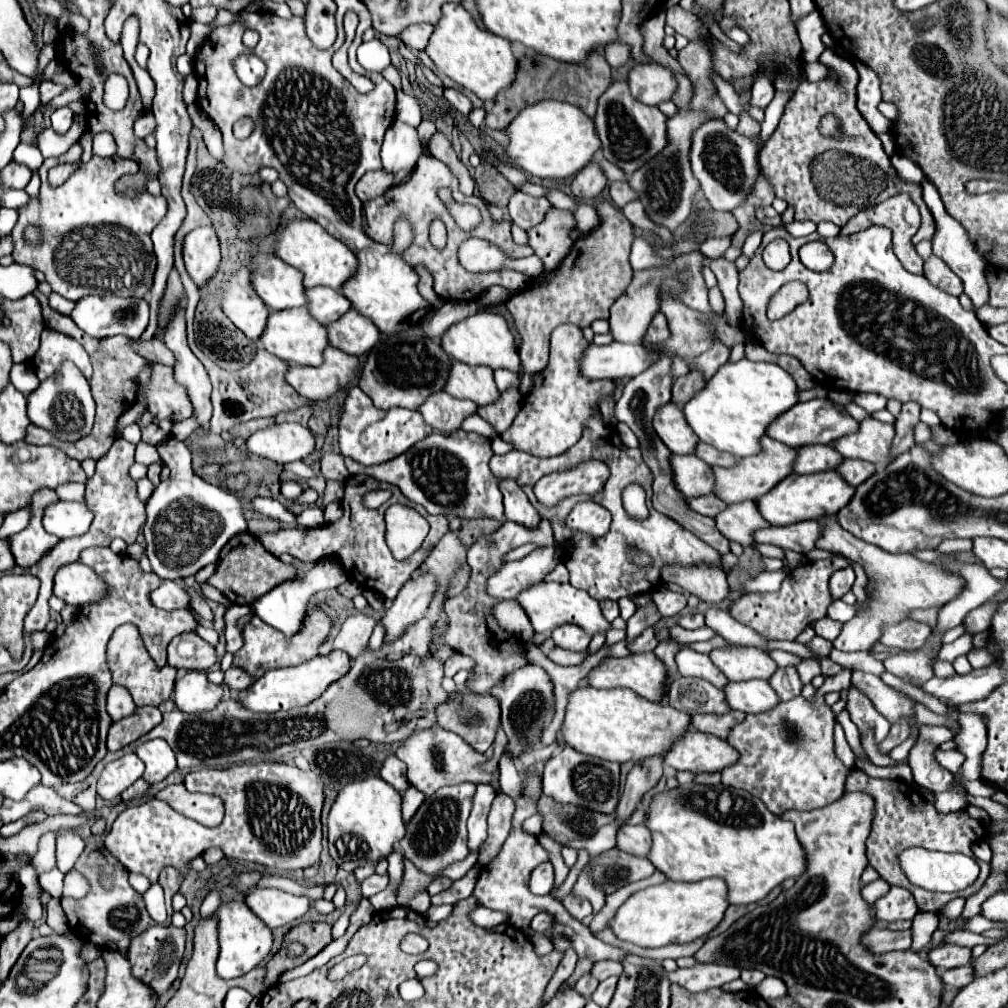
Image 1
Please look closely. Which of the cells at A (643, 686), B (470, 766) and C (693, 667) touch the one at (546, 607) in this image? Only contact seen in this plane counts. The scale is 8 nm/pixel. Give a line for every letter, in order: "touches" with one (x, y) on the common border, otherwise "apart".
A: apart
B: apart
C: apart

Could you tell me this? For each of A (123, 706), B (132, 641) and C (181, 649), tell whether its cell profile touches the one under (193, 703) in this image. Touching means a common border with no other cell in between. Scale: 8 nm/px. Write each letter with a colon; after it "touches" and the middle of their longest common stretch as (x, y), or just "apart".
A: apart
B: touches (174, 687)
C: touches (196, 670)

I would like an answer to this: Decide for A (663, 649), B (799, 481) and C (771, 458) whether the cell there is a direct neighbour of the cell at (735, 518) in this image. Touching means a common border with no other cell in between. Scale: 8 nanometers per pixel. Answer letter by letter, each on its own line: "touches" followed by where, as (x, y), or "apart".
A: apart
B: touches (762, 514)
C: touches (742, 500)

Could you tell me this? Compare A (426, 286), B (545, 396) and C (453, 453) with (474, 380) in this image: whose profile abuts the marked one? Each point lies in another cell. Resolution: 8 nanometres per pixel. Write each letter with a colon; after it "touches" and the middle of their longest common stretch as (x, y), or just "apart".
A: apart
B: apart
C: apart

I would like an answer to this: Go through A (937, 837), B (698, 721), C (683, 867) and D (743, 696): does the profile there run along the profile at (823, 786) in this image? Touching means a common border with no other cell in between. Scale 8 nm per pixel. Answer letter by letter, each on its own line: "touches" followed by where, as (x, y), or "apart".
A: touches (845, 780)
B: touches (735, 726)
C: touches (753, 795)
D: touches (764, 711)

